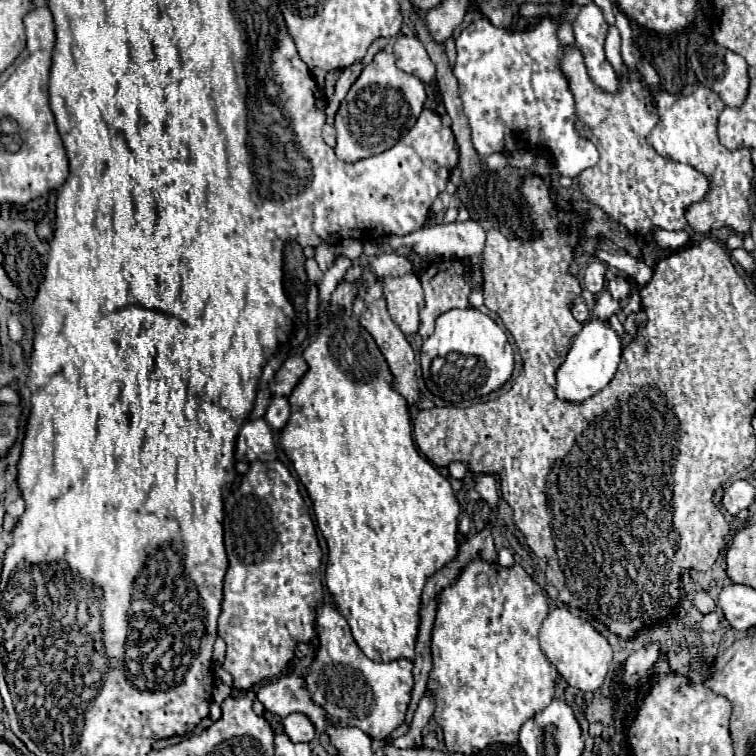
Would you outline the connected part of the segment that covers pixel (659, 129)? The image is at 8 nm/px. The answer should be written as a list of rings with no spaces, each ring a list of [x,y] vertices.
[[[687,84],[679,94],[657,94],[659,104],[659,122],[649,134],[649,142],[657,154],[665,158],[673,158],[675,162],[689,164],[699,172],[711,172],[713,188],[721,188],[721,196],[727,200],[727,212],[709,212],[701,202],[691,204],[685,210],[685,218],[737,218],[737,224],[711,224],[711,230],[729,228],[739,236],[747,236],[750,232],[749,198],[751,194],[751,178],[753,178],[753,162],[751,148],[729,150],[717,138],[717,116],[725,108],[715,92],[701,84]]]

